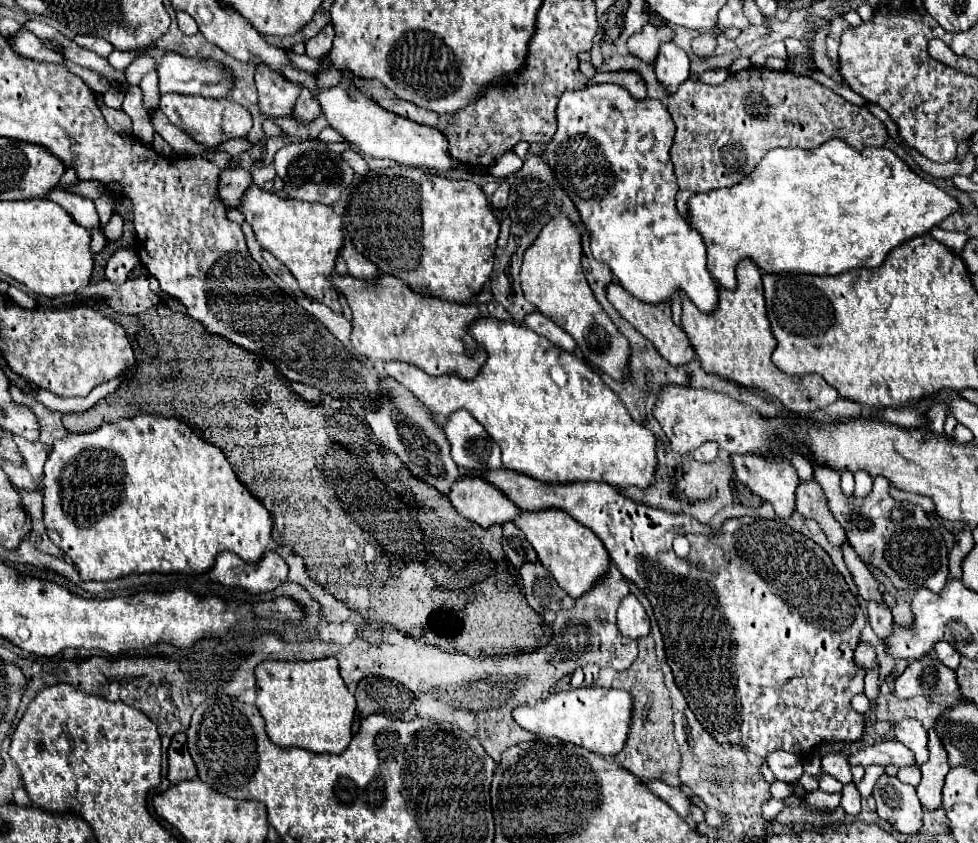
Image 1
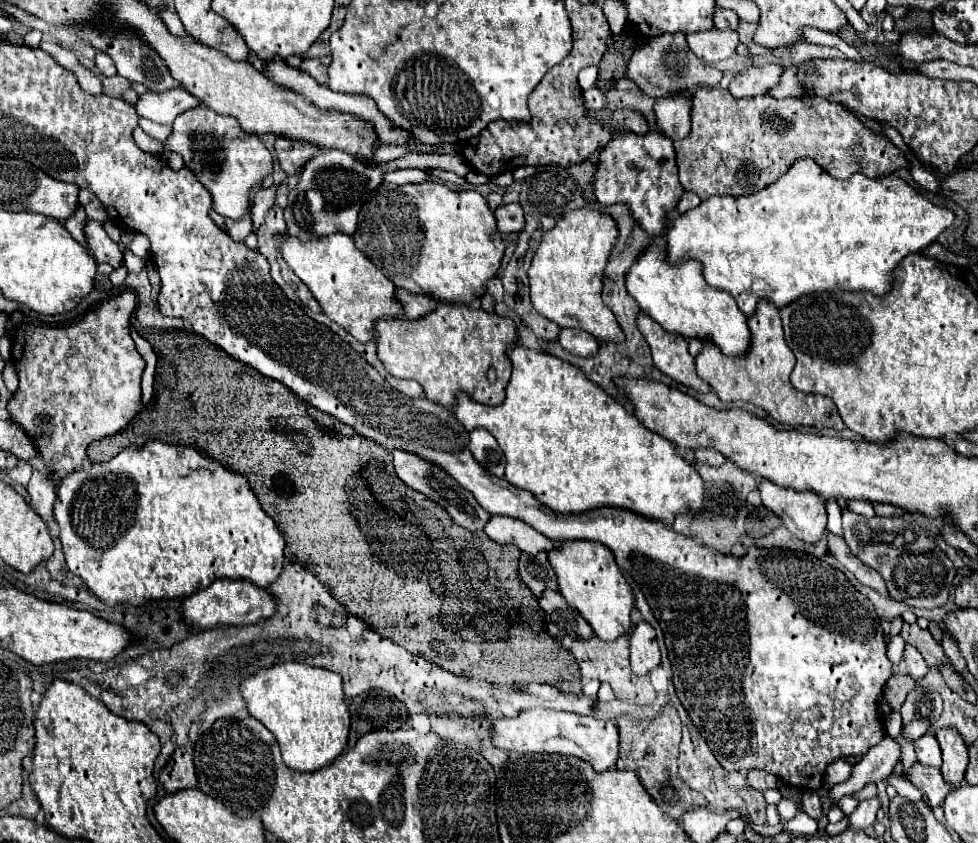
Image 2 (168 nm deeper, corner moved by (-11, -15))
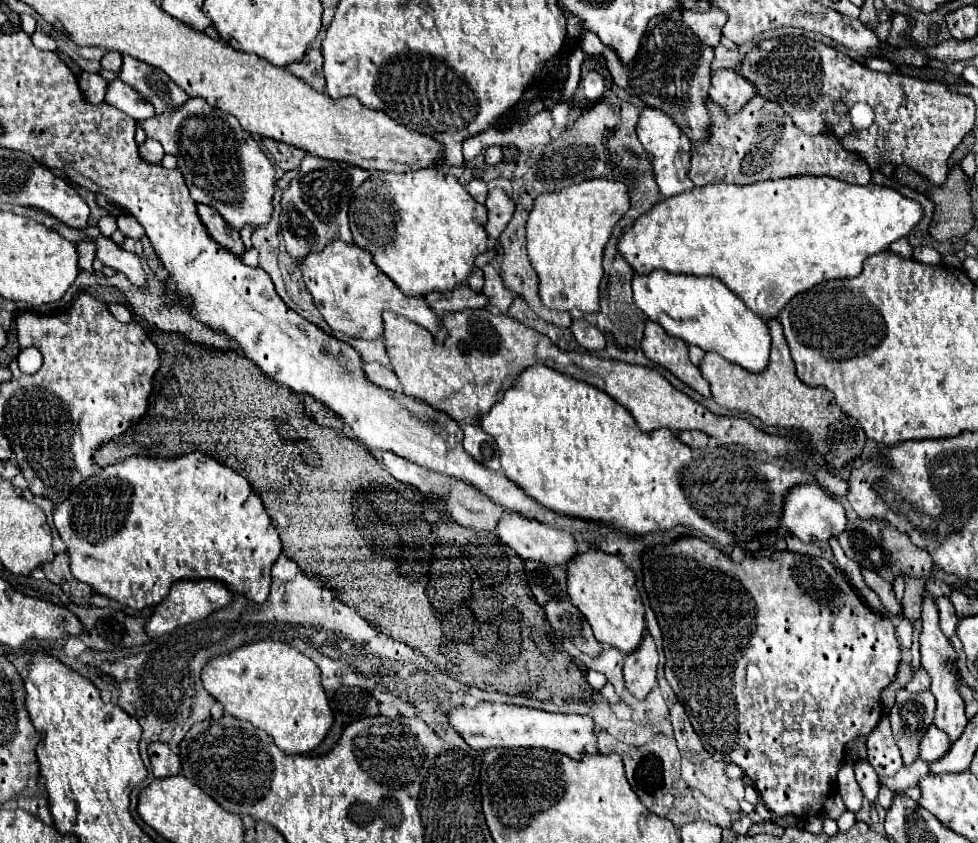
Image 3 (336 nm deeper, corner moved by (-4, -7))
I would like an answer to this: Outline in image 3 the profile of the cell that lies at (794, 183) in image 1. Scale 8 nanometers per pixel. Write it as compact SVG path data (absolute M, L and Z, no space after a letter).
M795 175L795 177L787 177L787 179L773 179L773 181L759 181L753 185L725 185L725 183L713 183L713 185L705 185L705 187L695 187L693 191L663 199L661 203L657 203L649 213L645 213L641 219L637 219L637 223L619 239L619 251L621 255L629 261L629 265L633 267L635 273L651 273L653 269L665 269L669 273L683 273L683 275L695 275L695 277L703 277L703 275L713 275L719 281L723 281L739 299L743 299L743 303L759 317L767 319L767 317L775 317L779 315L779 311L785 307L785 303L797 295L803 293L807 289L811 289L817 283L823 281L831 281L831 279L845 279L845 277L855 277L859 275L863 261L875 253L881 253L885 249L889 249L889 243L907 237L911 233L911 229L923 219L923 207L919 201L915 199L907 199L903 197L899 191L885 187L885 185L853 185L853 183L843 183L841 179L833 179L833 177L811 177L811 175Z

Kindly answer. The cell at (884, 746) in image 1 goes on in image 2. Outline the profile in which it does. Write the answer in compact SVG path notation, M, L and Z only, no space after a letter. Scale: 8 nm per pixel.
M916 763L912 767L912 771L906 773L904 777L926 795L930 807L940 807L942 799L950 793L950 785L946 783L946 779L938 767L924 767L924 765Z

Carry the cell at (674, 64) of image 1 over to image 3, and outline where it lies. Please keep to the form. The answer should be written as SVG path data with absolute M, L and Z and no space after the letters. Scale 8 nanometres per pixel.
M643 107L641 115L639 115L639 123L637 123L637 135L639 141L643 143L643 149L651 155L651 165L655 171L655 181L659 185L659 191L665 197L673 197L685 191L691 191L695 185L693 181L687 177L689 171L689 153L691 153L691 141L687 139L687 135L683 135L681 127L669 117L663 115L663 111L659 111L657 107Z

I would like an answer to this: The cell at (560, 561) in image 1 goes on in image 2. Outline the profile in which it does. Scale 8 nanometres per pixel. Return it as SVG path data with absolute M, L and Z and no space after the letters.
M566 541L562 543L562 549L552 551L548 559L558 575L562 597L570 607L578 609L600 639L616 641L632 629L630 613L636 607L634 593L608 547L594 541Z

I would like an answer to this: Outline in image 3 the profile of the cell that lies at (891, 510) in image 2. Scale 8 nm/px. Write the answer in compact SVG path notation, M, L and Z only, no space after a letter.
M825 469L815 471L814 476L817 482L835 496L845 496L848 492L848 484L838 476L833 475Z

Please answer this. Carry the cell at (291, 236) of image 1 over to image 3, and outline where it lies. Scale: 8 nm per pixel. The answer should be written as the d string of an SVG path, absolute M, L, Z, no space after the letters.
M333 239L323 251L311 253L303 261L299 261L299 269L303 271L303 279L313 295L317 309L335 331L343 331L349 337L357 339L377 339L383 333L381 313L395 311L397 315L403 315L413 323L429 329L435 335L437 343L441 343L441 333L445 337L445 331L439 331L439 317L431 313L431 309L427 309L423 297L407 297L405 293L401 293L401 289L375 267L371 253L357 247L355 243Z

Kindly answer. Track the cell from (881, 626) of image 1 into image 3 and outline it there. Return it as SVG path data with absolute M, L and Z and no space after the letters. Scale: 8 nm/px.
M919 665L915 671L913 671L913 679L905 685L905 689L909 689L909 691L925 691L925 689L929 689L929 683L931 683L931 679L929 679L929 675L923 671L923 667Z

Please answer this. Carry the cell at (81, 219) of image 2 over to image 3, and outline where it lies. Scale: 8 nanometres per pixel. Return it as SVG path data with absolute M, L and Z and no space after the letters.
M79 241L77 243L77 251L79 251L79 267L83 271L89 271L93 273L93 259L95 259L95 245L91 241Z

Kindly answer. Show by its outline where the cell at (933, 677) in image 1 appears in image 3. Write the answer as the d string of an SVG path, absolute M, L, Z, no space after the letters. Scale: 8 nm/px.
M897 691L897 701L889 713L895 743L903 755L903 763L911 765L919 757L919 741L933 723L935 697L929 691L911 693Z

